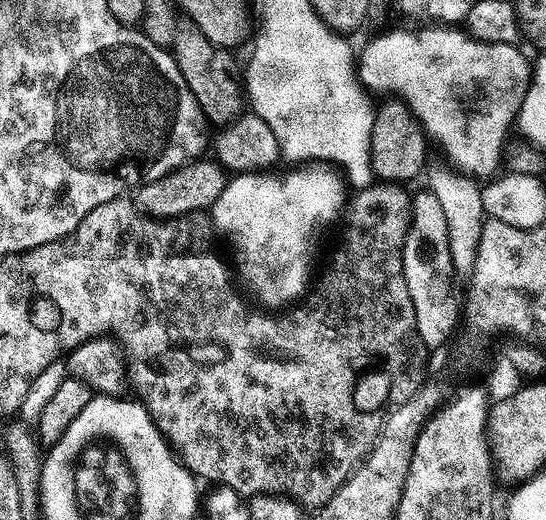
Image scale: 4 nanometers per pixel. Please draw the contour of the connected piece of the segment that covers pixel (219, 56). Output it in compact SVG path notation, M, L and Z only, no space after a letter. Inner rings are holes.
M184 17L179 20L170 50L195 100L213 111L212 119L216 125L227 125L241 114L242 71L236 68L236 59L232 56L235 54L229 48L216 47L206 37L206 33L202 33L202 29Z

